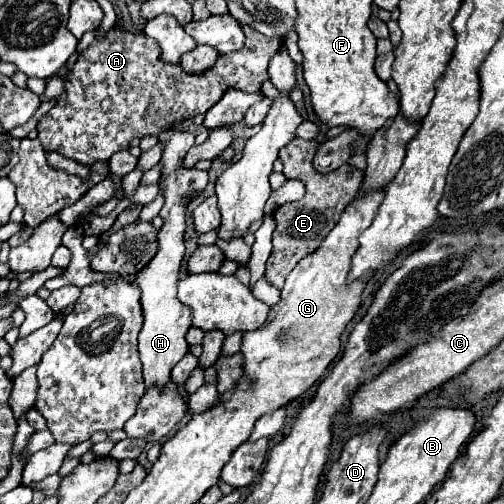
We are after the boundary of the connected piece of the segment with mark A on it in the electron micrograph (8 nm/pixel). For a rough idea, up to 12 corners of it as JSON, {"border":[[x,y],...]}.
{"border":[[250,26],[202,74],[126,30],[96,38],[38,122],[46,152],[106,162],[136,136],[258,92],[282,38]]}

